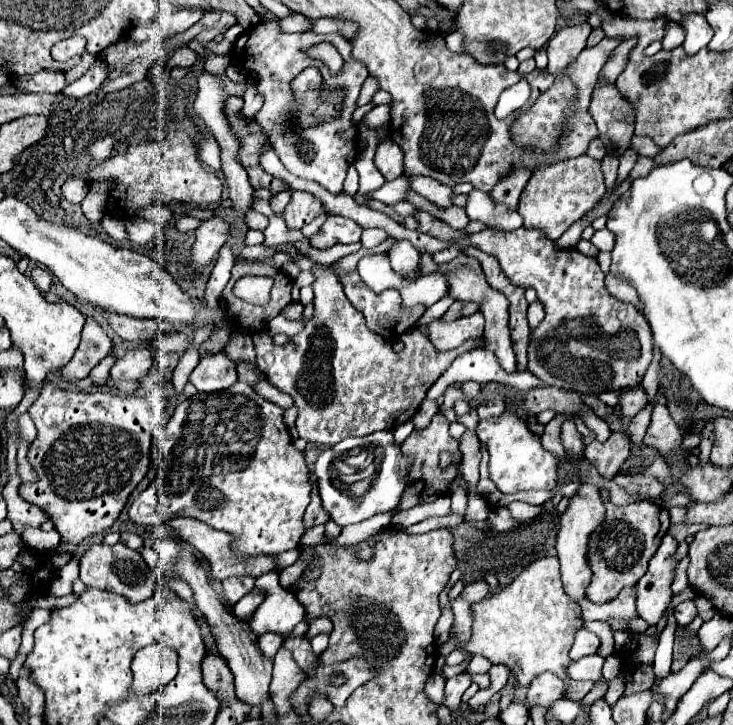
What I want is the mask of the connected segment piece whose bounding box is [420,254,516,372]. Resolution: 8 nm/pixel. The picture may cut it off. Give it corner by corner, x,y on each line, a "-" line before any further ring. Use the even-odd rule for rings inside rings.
422,254
422,260
420,260
420,270
422,274
428,274
428,272
434,272
434,270
446,270
446,274
450,274
450,296
454,300
464,300
464,302
476,302
480,306
480,312
484,314
486,318
486,330
484,330
484,340
486,340
486,350
496,354
500,366
506,370
506,372
516,372
516,354
514,354
514,348
512,348
512,338
510,338
510,328
508,328
508,300
502,292
494,290
484,272
482,272
482,266
476,258
470,258
466,254
460,254
456,256
452,262
448,264
434,264
430,254

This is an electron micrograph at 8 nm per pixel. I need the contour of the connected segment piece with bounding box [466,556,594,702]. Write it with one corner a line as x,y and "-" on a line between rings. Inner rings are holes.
546,556
540,558
536,562
532,562
512,584
508,584
504,590
500,590
498,594
492,594
490,598
484,598
482,602
474,604
474,626
472,626
472,638
466,644
470,654
482,654
486,656
492,664
502,664
510,670
510,674
516,680
516,688
528,688
530,682
540,676
542,672
552,672
558,678
562,678
566,682
566,690
564,690
564,698
572,700
572,702
580,702
592,688
594,682
590,680
572,680
568,676
568,666
572,664
568,650
572,646
572,638
574,634
583,627
583,620
579,606
566,596
566,592
562,590
562,582
560,582
560,564
556,556

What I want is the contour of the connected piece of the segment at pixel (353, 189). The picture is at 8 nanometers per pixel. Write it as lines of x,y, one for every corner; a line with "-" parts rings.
350,166
348,168
348,176
344,180
344,194
356,196
356,192
358,192
358,172
356,172
354,166

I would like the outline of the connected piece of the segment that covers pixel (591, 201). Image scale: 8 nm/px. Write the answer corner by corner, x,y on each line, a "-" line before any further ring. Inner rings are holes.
590,156
560,160
556,164
548,164
534,170
530,182
522,192
518,214
524,218
526,228
544,228
548,238
558,240
568,230
570,224
580,220
592,206
598,204
602,194
604,194
602,160

